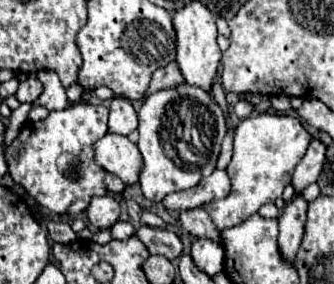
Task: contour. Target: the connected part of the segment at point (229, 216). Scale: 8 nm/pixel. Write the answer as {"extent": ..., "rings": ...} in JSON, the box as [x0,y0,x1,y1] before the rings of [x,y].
{"extent":[204,113,310,231],"rings":[[[260,113],[242,119],[234,133],[234,155],[226,167],[226,173],[232,181],[232,191],[228,197],[204,205],[216,229],[222,231],[226,227],[242,225],[264,203],[274,203],[282,195],[284,187],[290,185],[292,173],[300,163],[300,157],[304,157],[308,145],[310,133],[296,117]]]}

